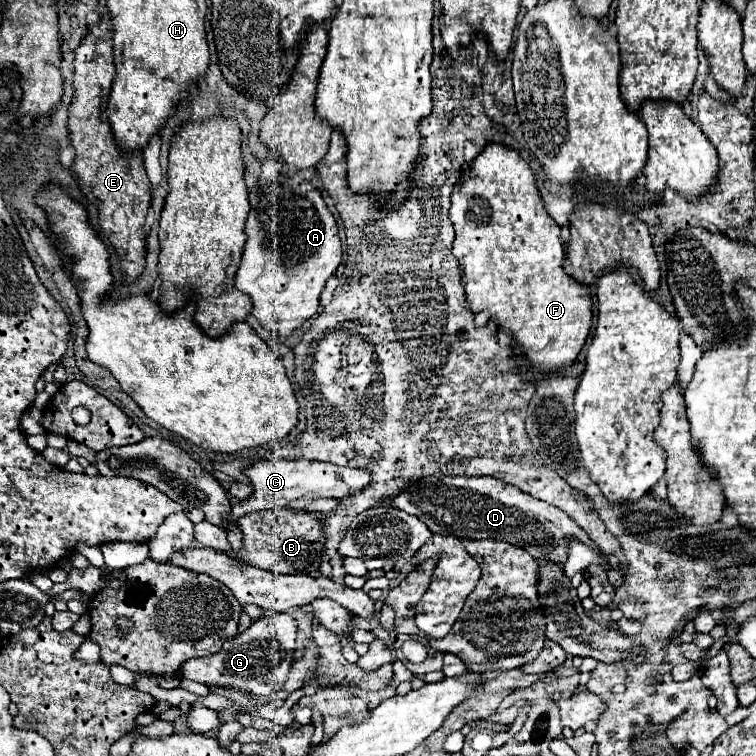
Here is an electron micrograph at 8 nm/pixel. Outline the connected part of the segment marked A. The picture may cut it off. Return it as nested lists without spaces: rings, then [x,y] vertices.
[[[278,174],[274,180],[258,182],[250,188],[250,214],[246,218],[246,246],[236,270],[234,286],[252,298],[252,314],[270,332],[288,338],[296,328],[318,312],[320,292],[336,272],[342,258],[342,242],[334,214],[328,210],[320,190],[298,174]]]

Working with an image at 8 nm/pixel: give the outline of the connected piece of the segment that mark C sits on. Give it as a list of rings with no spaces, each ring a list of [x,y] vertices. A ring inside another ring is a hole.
[[[284,458],[258,460],[252,466],[248,466],[244,474],[250,478],[254,486],[254,494],[252,494],[252,500],[246,500],[232,508],[230,520],[234,522],[248,512],[264,510],[264,508],[280,508],[298,498],[318,500],[318,498],[354,496],[372,484],[372,474],[368,470],[344,468],[344,466],[336,466],[330,462],[318,462],[318,460],[284,460]]]

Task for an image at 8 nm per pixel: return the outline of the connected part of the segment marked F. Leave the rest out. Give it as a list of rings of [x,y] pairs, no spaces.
[[[486,144],[486,148],[472,160],[472,164],[468,166],[468,176],[464,176],[452,192],[452,208],[450,208],[450,220],[454,224],[456,230],[456,240],[454,240],[454,248],[452,254],[456,256],[456,260],[462,264],[462,282],[466,288],[466,304],[472,312],[482,312],[488,310],[492,314],[492,320],[500,326],[512,332],[512,338],[518,342],[518,346],[522,348],[522,352],[526,354],[526,358],[532,362],[534,368],[538,370],[560,370],[570,366],[576,356],[580,354],[582,346],[586,344],[586,338],[590,334],[592,328],[592,298],[588,294],[588,288],[584,284],[578,284],[574,278],[570,278],[564,272],[564,246],[560,240],[560,226],[556,224],[554,218],[550,218],[550,214],[544,208],[544,202],[540,198],[538,186],[536,186],[536,174],[532,172],[530,164],[510,146],[500,146],[500,144]]]

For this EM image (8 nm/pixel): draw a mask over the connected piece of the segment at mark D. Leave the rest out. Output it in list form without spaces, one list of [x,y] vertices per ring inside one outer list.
[[[426,476],[420,482],[408,486],[402,494],[390,500],[392,506],[418,516],[434,534],[458,536],[464,540],[492,538],[506,540],[528,550],[536,560],[564,562],[566,540],[576,538],[590,544],[596,552],[600,548],[588,538],[588,534],[560,508],[550,506],[538,498],[532,498],[518,488],[504,484],[496,478],[468,478],[468,476]]]

